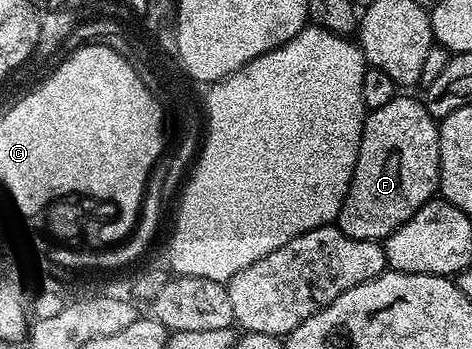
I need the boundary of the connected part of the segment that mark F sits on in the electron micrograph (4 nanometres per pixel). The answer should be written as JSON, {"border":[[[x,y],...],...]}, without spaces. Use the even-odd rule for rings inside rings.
{"border":[[[397,93],[382,109],[368,111],[360,138],[352,184],[335,226],[346,237],[382,241],[398,225],[410,221],[440,185],[440,128],[419,98]]]}

